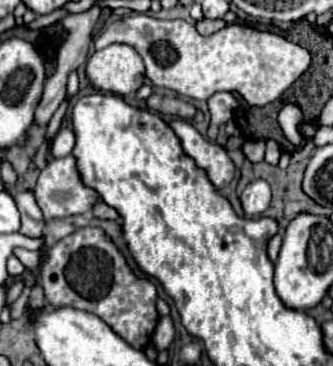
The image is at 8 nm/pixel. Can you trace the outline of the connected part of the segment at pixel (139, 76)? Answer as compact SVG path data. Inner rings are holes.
M113 43L89 57L87 77L99 91L133 95L145 81L145 67L133 47Z

